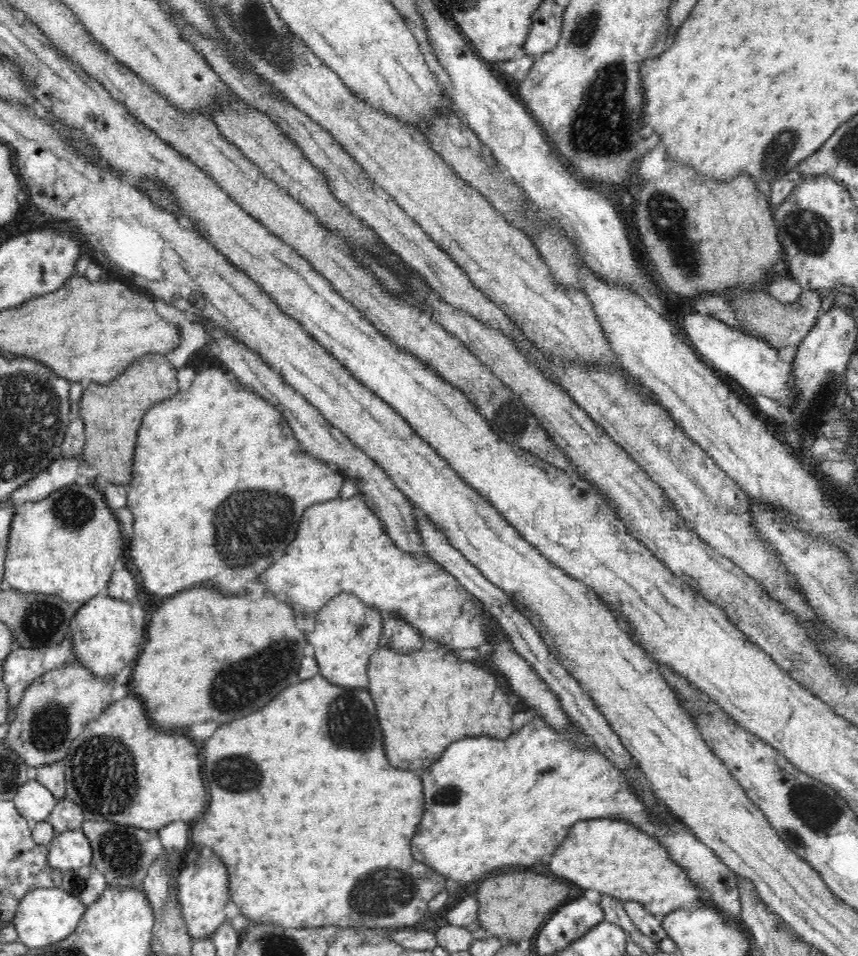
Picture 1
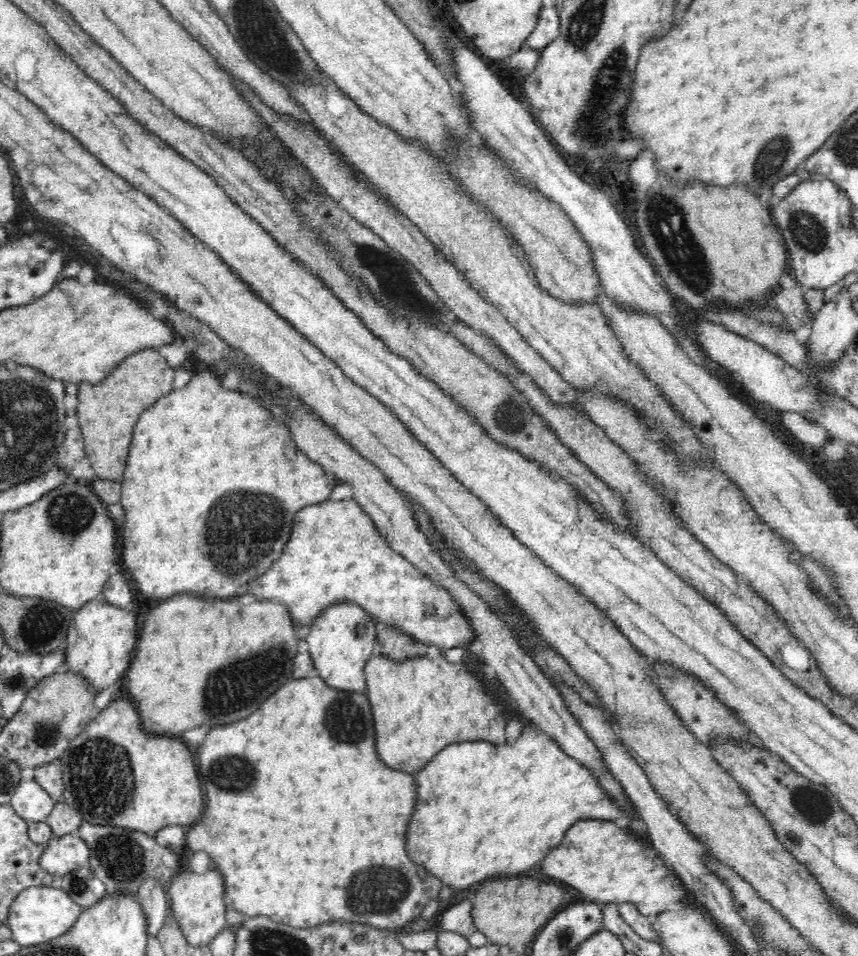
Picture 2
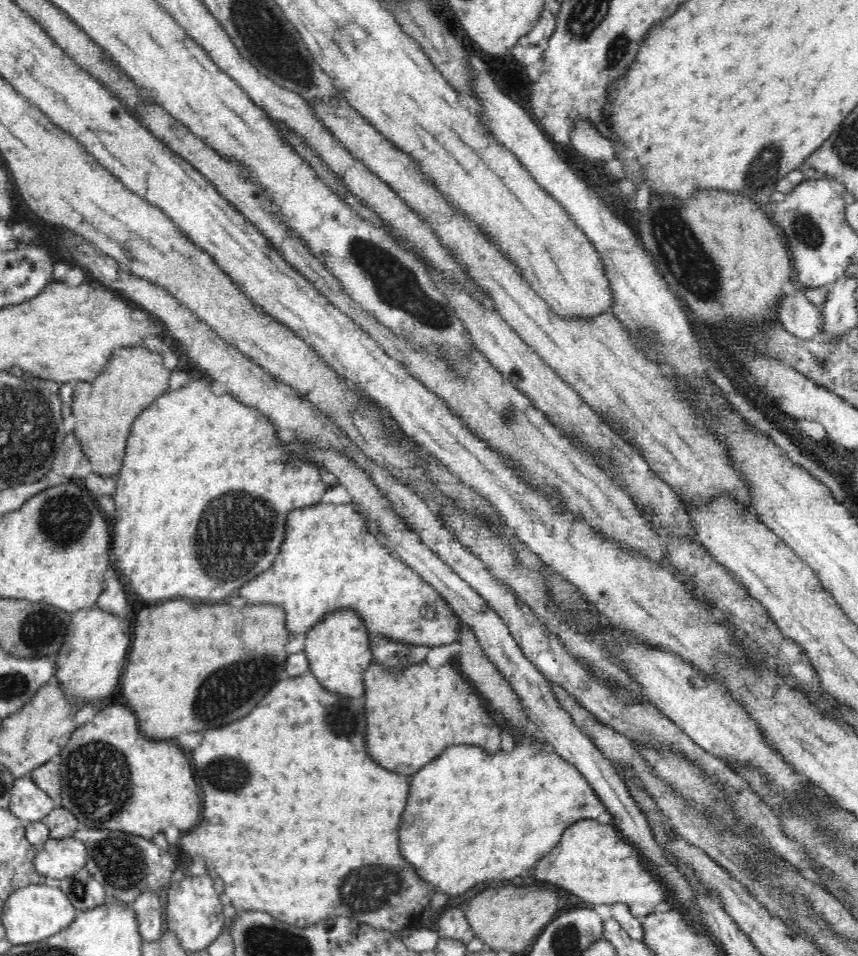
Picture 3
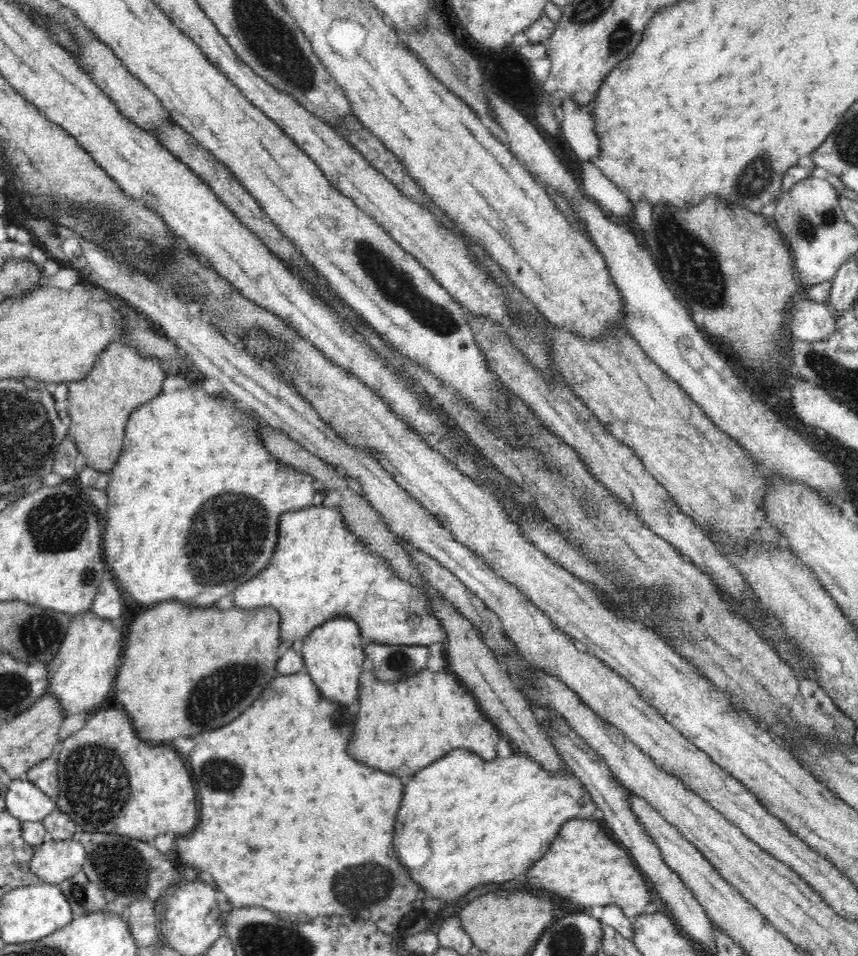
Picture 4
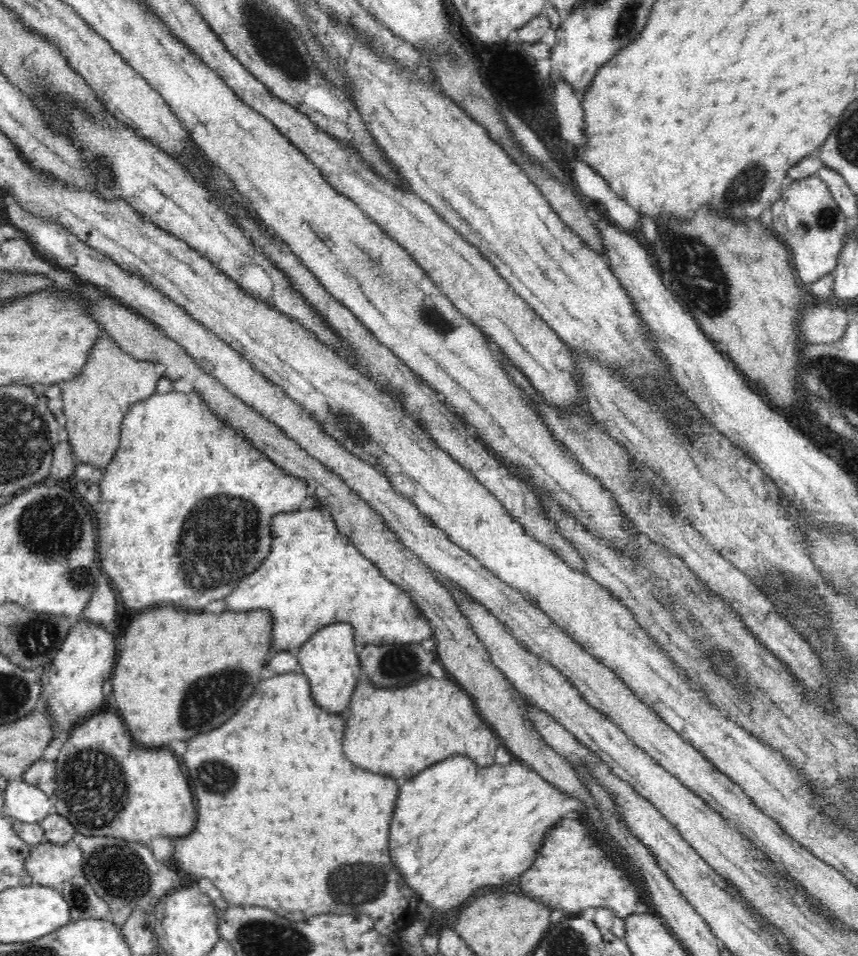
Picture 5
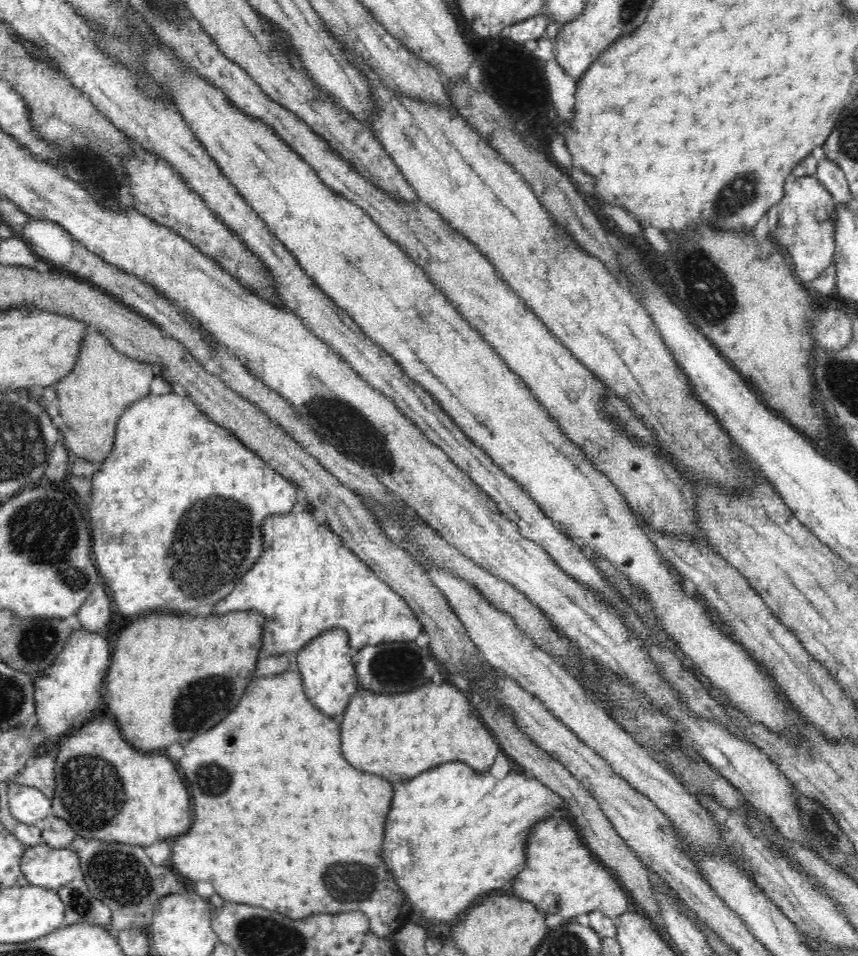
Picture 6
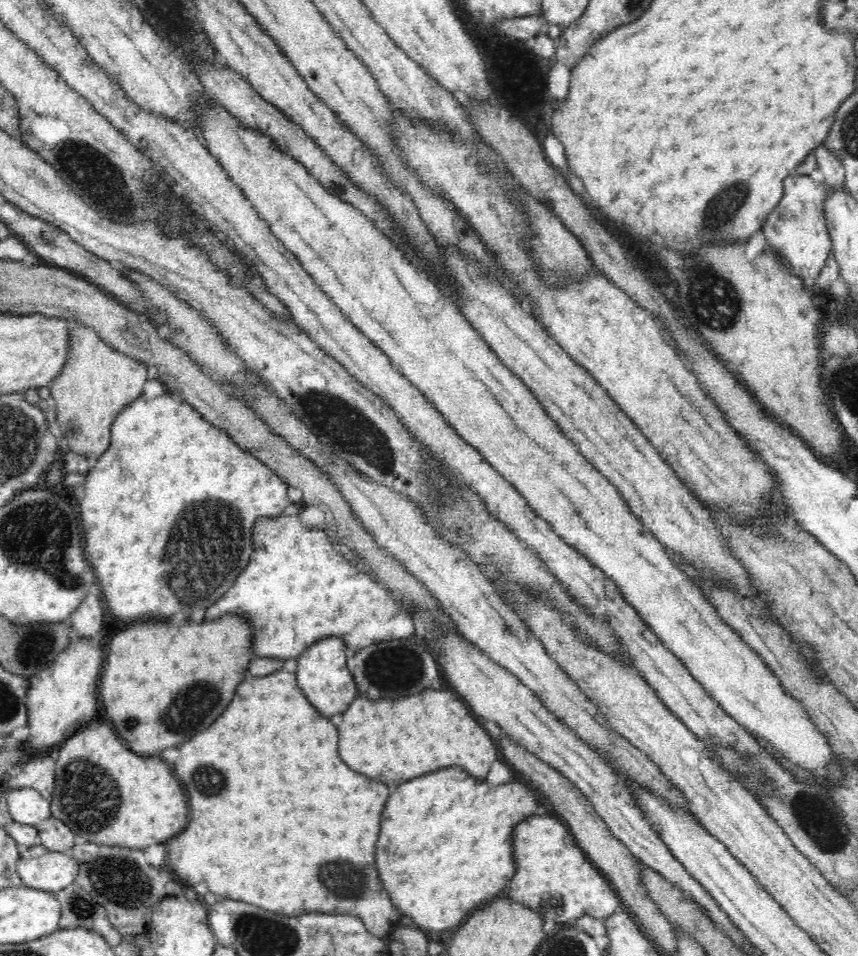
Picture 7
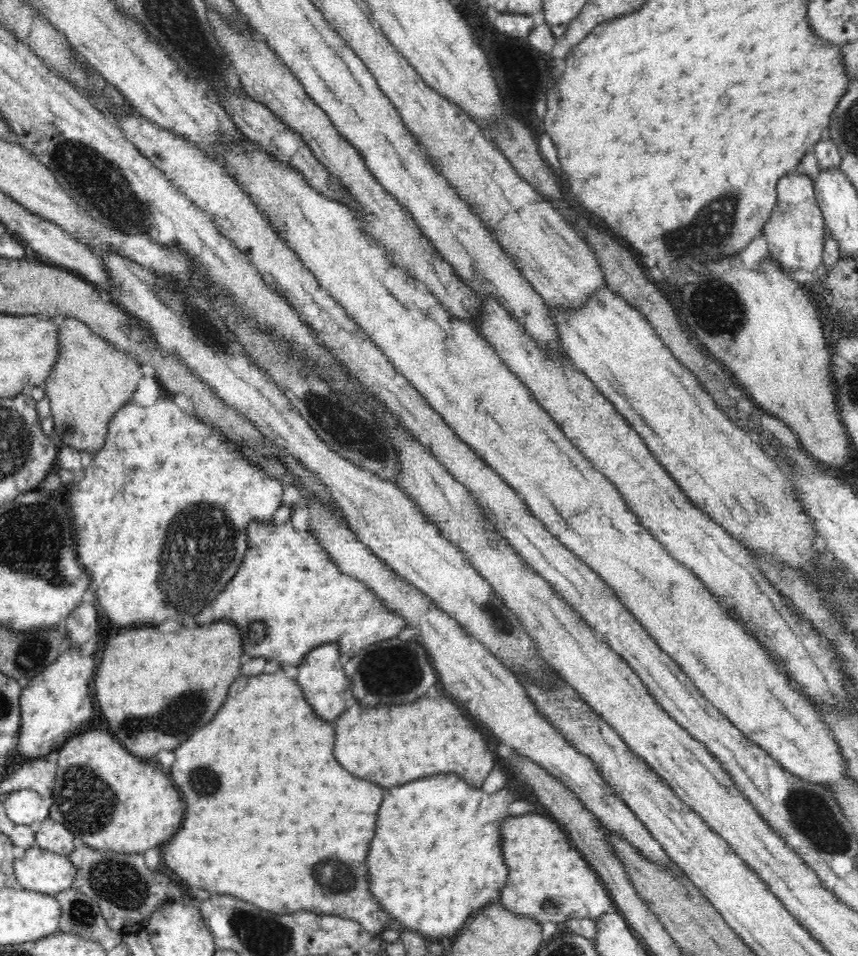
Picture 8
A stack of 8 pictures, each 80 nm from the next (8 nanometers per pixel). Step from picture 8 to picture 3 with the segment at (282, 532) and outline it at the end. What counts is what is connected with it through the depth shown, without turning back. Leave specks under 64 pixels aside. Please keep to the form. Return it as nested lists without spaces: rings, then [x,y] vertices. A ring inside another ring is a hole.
[[[314,504],[293,512],[287,519],[286,538],[281,554],[272,563],[272,568],[249,580],[237,591],[250,604],[280,604],[287,615],[290,634],[302,634],[328,614],[328,611],[350,607],[359,612],[370,631],[370,636],[386,635],[390,639],[421,644],[424,646],[446,646],[460,640],[460,632],[466,625],[453,612],[450,603],[429,582],[426,582],[404,561],[396,558],[383,546],[381,539],[368,519],[350,504]]]

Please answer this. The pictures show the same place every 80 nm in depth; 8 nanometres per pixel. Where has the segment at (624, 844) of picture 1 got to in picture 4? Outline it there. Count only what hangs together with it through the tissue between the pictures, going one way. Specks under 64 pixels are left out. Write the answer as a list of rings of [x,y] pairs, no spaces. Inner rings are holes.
[[[600,818],[566,822],[552,842],[550,852],[528,872],[528,883],[548,890],[566,902],[588,908],[618,905],[631,918],[644,914],[654,900],[652,883],[645,877],[630,851],[623,847]]]

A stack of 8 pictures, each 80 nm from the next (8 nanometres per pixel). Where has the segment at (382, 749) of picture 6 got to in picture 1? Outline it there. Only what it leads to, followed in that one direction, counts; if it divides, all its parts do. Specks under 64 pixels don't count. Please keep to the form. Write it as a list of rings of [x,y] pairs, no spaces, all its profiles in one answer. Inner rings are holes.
[[[434,641],[436,644],[433,649],[422,646],[409,653],[402,653],[388,643],[380,644],[373,652],[368,666],[367,688],[372,694],[382,730],[386,734],[386,750],[390,750],[390,762],[394,762],[394,766],[406,766],[408,770],[417,772],[422,771],[422,766],[428,768],[438,762],[446,748],[464,736],[488,734],[494,738],[508,738],[516,714],[515,699],[500,676],[480,665],[464,661],[448,645]]]

